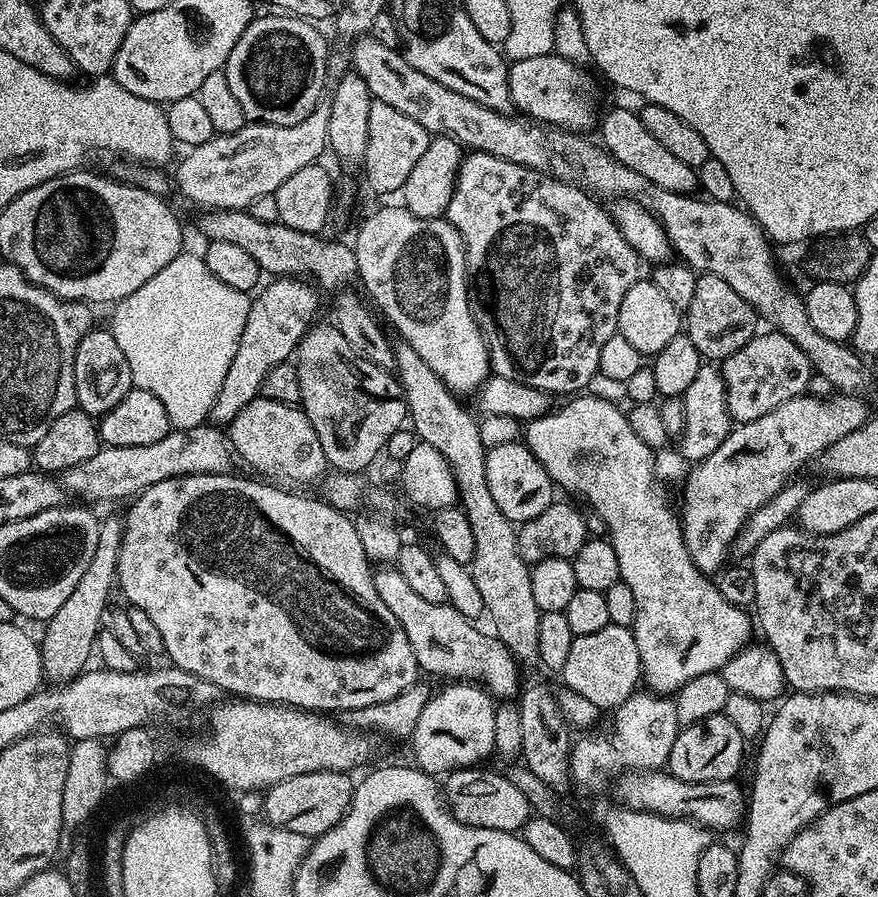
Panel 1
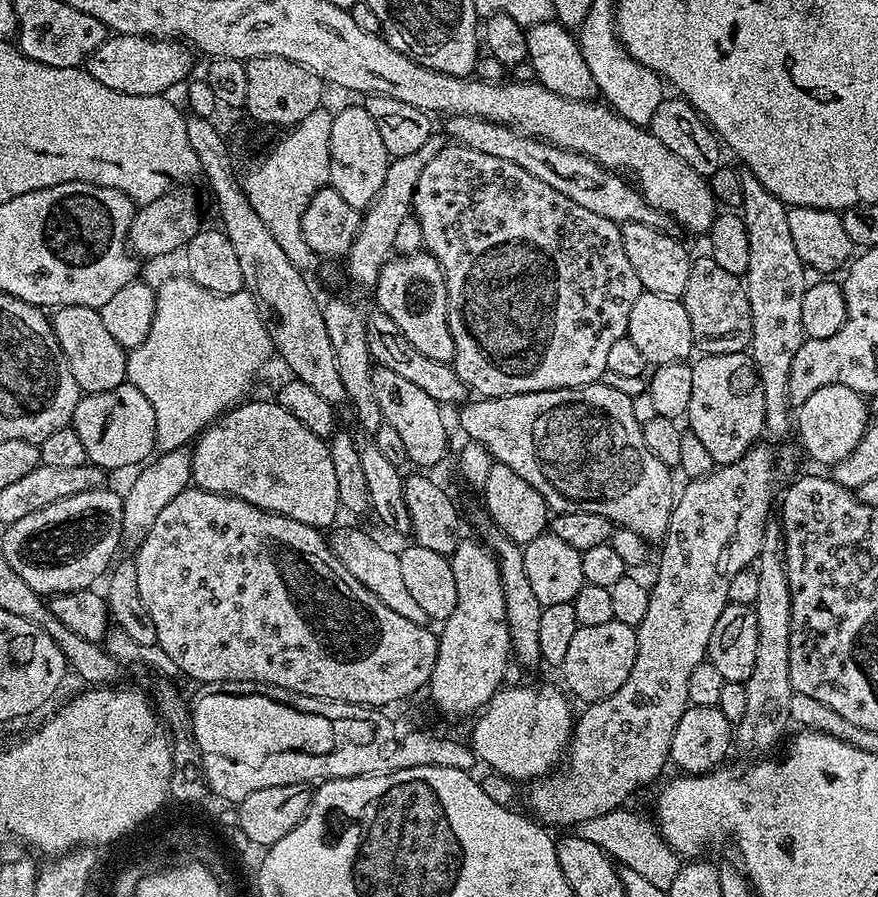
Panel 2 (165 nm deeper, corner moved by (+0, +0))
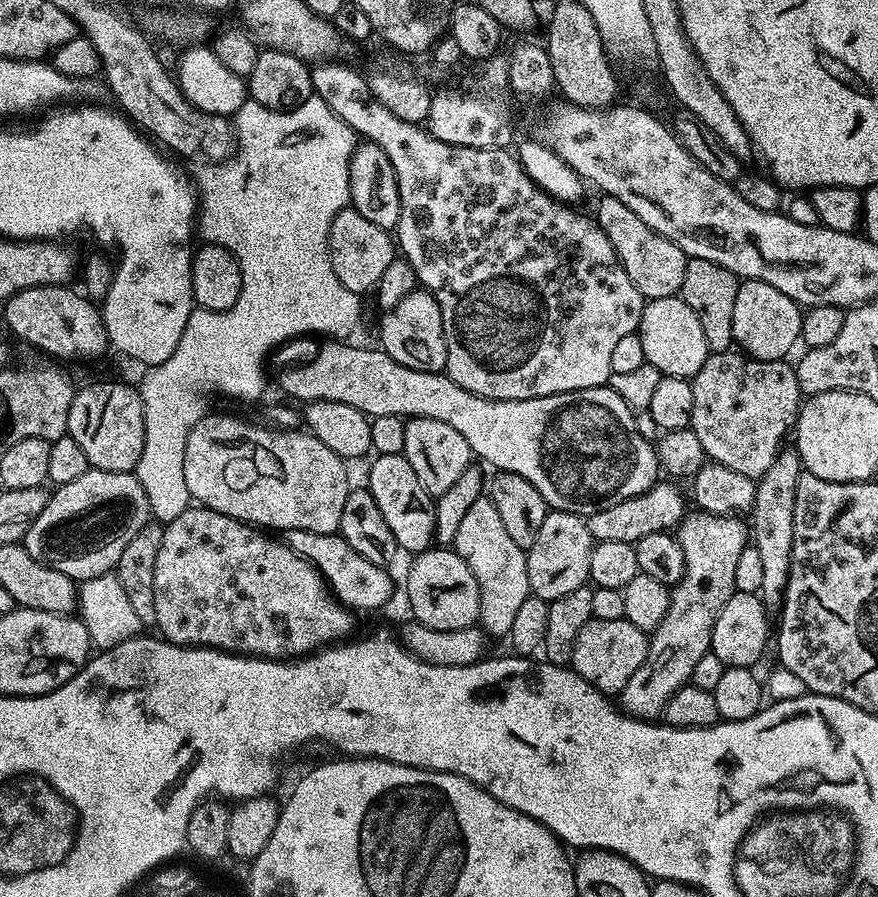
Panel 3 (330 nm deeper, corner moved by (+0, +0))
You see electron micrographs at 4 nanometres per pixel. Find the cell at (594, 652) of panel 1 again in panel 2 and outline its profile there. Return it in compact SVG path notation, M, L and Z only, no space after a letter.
M611 620L599 626L579 626L570 641L566 662L562 666L563 687L573 697L576 695L578 699L584 700L583 702L610 698L610 694L614 694L614 690L618 690L622 682L626 682L626 677L634 667L635 657L636 629L626 626L626 622Z

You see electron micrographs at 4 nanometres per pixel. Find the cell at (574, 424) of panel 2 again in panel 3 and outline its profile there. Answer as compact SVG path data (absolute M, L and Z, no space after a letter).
M352 342L328 343L332 344L324 344L310 363L285 367L280 372L282 373L280 376L280 388L286 395L293 396L294 399L300 400L299 402L311 402L314 400L346 402L346 406L354 406L354 410L364 413L369 418L381 416L382 414L394 414L401 418L421 416L422 418L434 418L438 422L446 422L446 426L454 426L454 430L458 430L458 434L462 434L462 438L466 438L466 442L472 447L473 457L480 459L481 456L486 463L493 464L493 469L509 472L510 474L518 474L522 478L526 478L526 482L530 482L534 486L534 490L538 490L538 494L542 494L542 498L547 502L549 509L558 512L573 512L587 518L587 516L594 514L598 510L606 510L606 506L614 506L618 502L626 502L626 498L634 498L638 494L649 492L652 489L652 485L657 483L658 476L656 476L656 472L659 473L661 471L661 466L660 461L656 458L656 449L649 440L642 438L642 434L638 434L633 407L609 386L591 388L590 390L574 390L573 392L563 392L562 394L552 394L542 398L530 398L529 400L487 400L478 394L470 394L470 390L462 390L462 386L458 386L458 382L454 382L446 374L410 370L406 366L394 362L394 358L390 358L379 347L355 348L354 345L348 344Z

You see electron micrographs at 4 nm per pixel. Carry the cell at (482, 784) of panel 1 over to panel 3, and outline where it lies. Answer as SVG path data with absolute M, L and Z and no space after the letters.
M692 510L680 522L678 539L685 552L685 574L671 589L668 613L651 633L642 666L634 670L630 682L618 693L623 711L641 718L659 717L672 695L691 681L694 665L702 659L702 654L710 651L714 622L736 591L734 573L738 557L750 540L749 529L742 521Z

